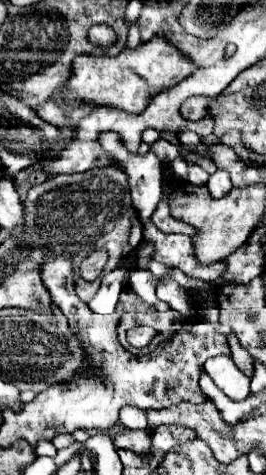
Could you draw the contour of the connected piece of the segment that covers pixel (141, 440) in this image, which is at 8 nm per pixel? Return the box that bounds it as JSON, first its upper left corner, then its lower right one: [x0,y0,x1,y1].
[112,428,150,454]

